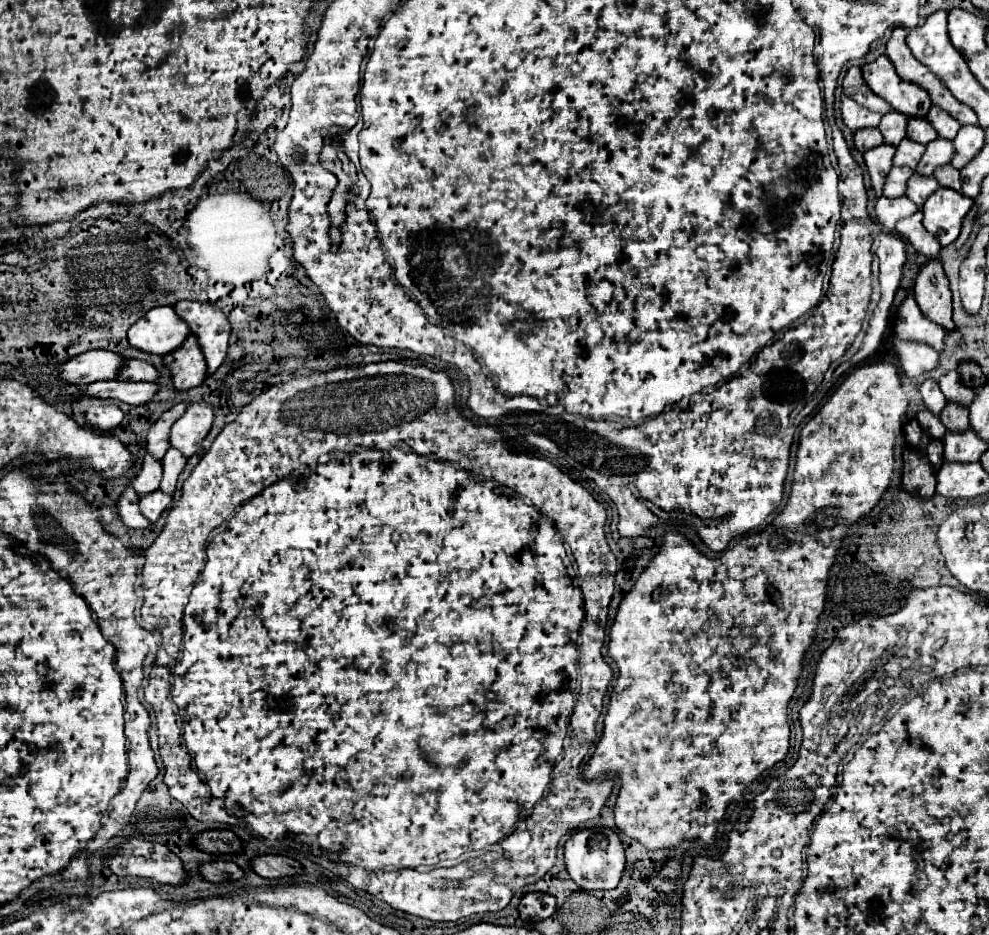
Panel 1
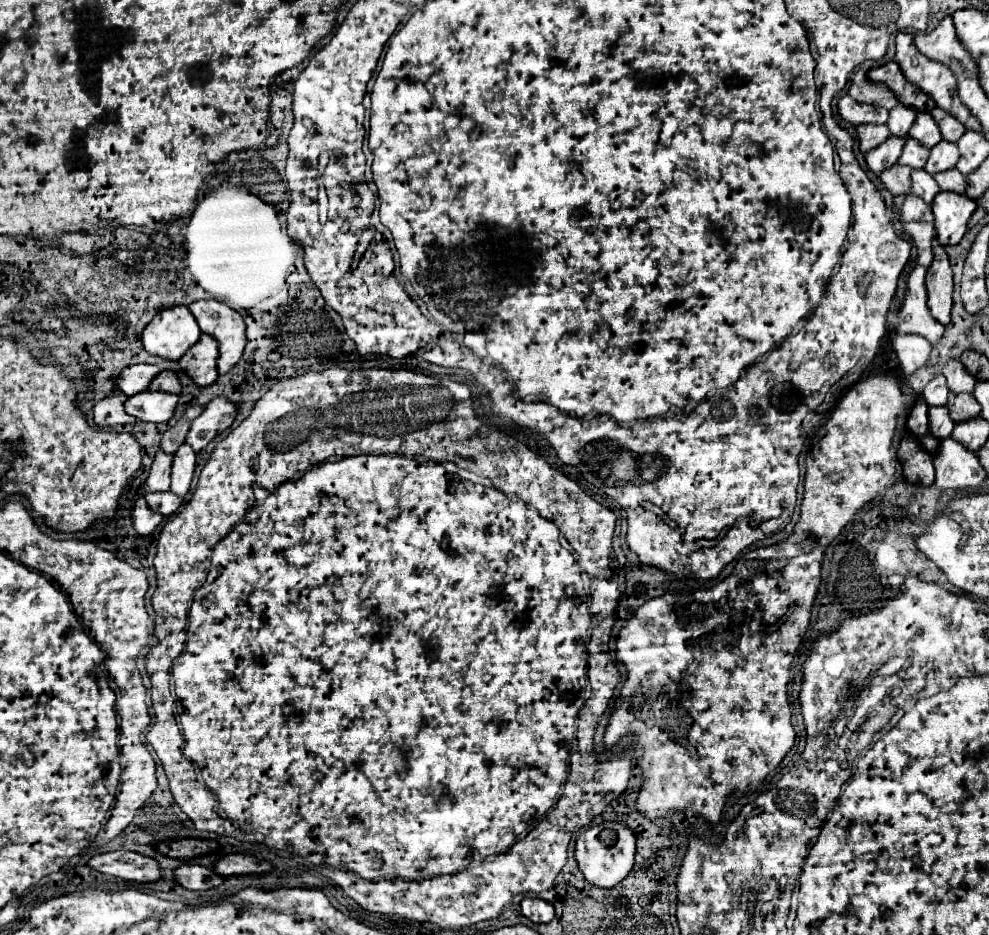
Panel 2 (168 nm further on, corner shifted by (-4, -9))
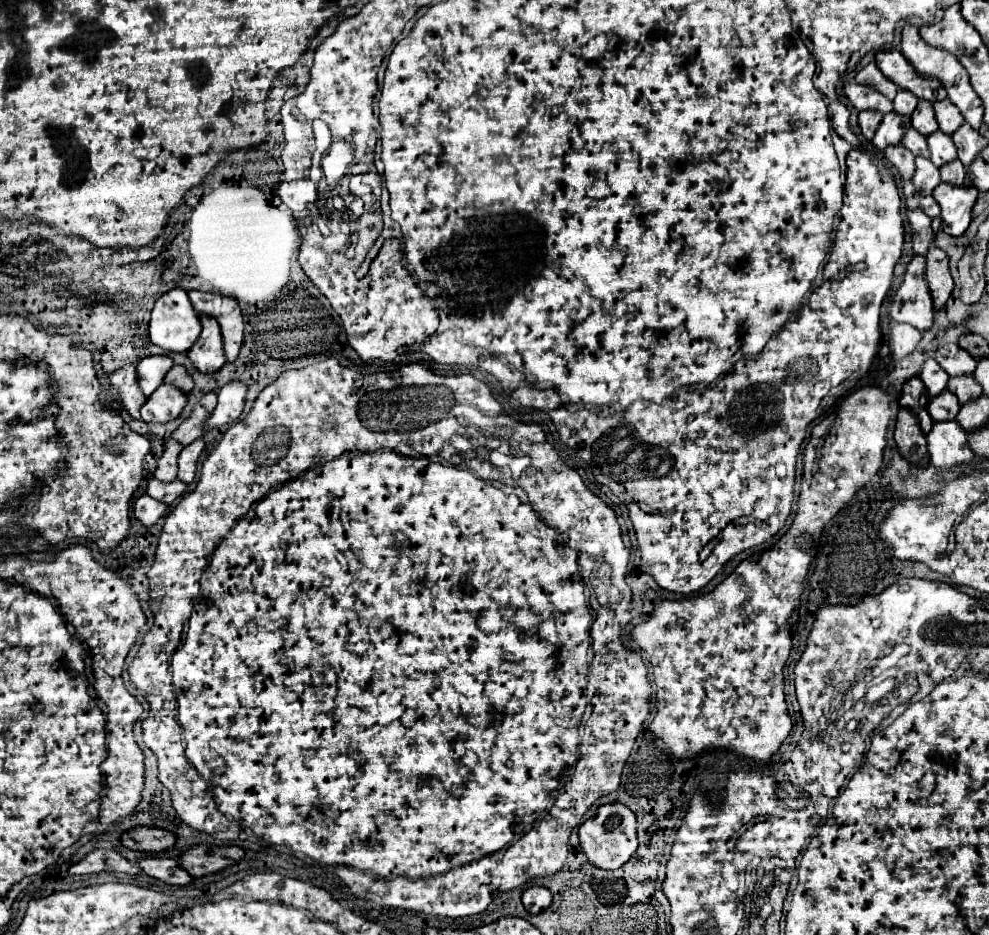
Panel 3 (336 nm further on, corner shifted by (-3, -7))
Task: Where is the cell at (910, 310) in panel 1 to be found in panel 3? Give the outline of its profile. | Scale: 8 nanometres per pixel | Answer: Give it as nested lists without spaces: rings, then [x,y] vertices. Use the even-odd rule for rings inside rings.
[[[914,256],[914,260],[906,268],[904,282],[898,288],[890,306],[892,320],[910,324],[920,332],[928,330],[934,324],[932,296],[924,280],[924,270],[926,270],[926,258]]]

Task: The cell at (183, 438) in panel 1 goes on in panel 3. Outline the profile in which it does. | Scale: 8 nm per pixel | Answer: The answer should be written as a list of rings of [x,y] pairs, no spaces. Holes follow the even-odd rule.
[[[238,380],[226,384],[220,392],[218,392],[218,404],[214,408],[214,412],[204,420],[202,428],[212,430],[212,428],[220,428],[224,424],[232,424],[238,420],[238,416],[242,414],[244,408],[244,400],[246,400],[246,386]]]

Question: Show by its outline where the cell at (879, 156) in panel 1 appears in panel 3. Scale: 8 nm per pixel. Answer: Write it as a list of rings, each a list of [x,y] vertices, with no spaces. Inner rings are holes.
[[[890,112],[882,118],[880,122],[880,128],[876,130],[874,138],[872,138],[872,144],[878,148],[878,150],[884,150],[888,146],[898,146],[902,136],[908,132],[910,128],[910,116],[908,118],[900,118],[898,114]]]

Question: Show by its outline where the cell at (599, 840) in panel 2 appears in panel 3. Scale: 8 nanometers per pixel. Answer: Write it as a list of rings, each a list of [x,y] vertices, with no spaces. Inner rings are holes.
[[[606,804],[600,806],[596,816],[586,820],[580,830],[578,830],[578,838],[580,838],[580,848],[584,850],[588,862],[596,868],[602,870],[618,870],[620,866],[624,866],[632,854],[638,848],[638,836],[636,836],[636,816],[630,808],[622,806],[622,804]]]

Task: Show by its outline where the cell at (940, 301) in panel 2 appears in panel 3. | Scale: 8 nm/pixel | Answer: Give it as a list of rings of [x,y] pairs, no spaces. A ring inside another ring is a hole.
[[[932,244],[926,260],[928,260],[926,280],[930,286],[932,300],[934,300],[934,310],[940,310],[948,302],[952,288],[954,288],[954,282],[952,282],[950,270],[948,270],[948,256],[944,250],[940,250],[938,246]]]

